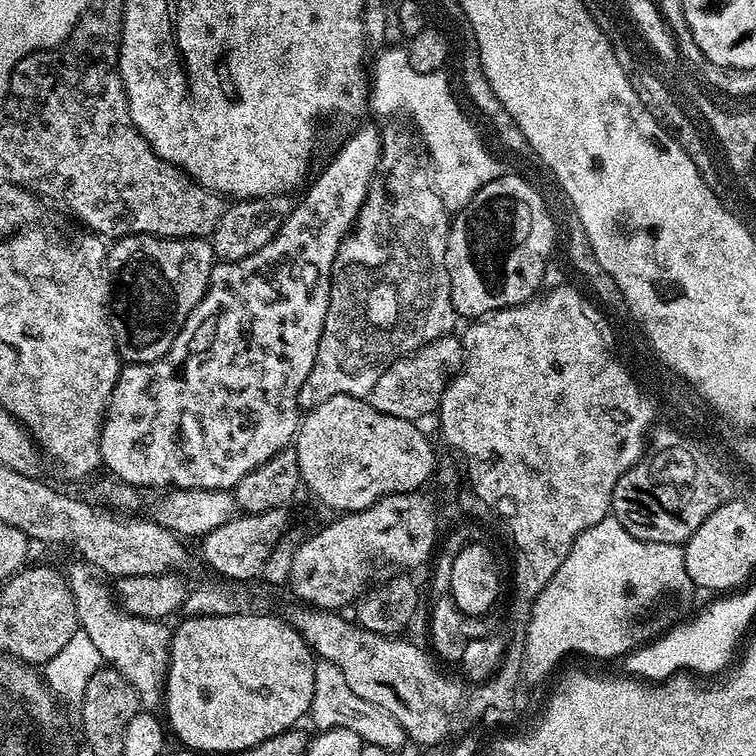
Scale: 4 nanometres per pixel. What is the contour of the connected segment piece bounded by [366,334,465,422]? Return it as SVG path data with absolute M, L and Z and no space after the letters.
M456 334L443 336L426 346L422 346L417 352L403 356L402 359L391 364L383 372L382 378L378 378L378 382L374 382L374 390L370 390L367 394L368 404L374 406L374 410L378 410L381 414L390 414L394 418L406 418L413 422L423 421L423 416L428 416L431 412L433 415L439 409L444 387L450 383L450 378L460 371L464 363L464 354L463 339Z

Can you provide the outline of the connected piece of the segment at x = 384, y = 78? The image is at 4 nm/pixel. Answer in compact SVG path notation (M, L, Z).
M388 46L384 53L370 64L370 108L384 118L392 118L395 112L406 112L415 122L414 128L422 137L423 147L430 157L432 183L442 198L442 206L450 214L464 209L490 182L494 182L496 164L488 160L489 151L485 137L476 133L474 125L468 121L466 113L460 109L458 101L452 97L452 88L443 71L418 74L410 66L408 49L404 46Z

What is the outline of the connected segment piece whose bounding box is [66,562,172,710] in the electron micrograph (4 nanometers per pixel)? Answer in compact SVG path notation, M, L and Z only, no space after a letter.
M79 563L66 568L79 627L98 646L103 663L118 669L126 682L134 686L141 709L159 709L164 703L164 683L168 677L168 655L172 645L172 632L167 628L169 625L158 620L131 616L116 603L113 589L109 585L107 588L103 584L105 581L87 563Z

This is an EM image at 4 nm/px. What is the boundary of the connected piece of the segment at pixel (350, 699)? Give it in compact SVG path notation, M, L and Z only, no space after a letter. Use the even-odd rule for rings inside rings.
M316 660L314 670L314 698L310 709L310 720L317 725L317 729L345 728L354 730L354 734L360 736L364 744L373 744L384 748L390 754L396 754L403 744L406 744L406 737L402 726L386 710L374 706L374 702L366 702L366 698L358 698L350 686L346 686L346 678L342 678L342 670L325 660Z

